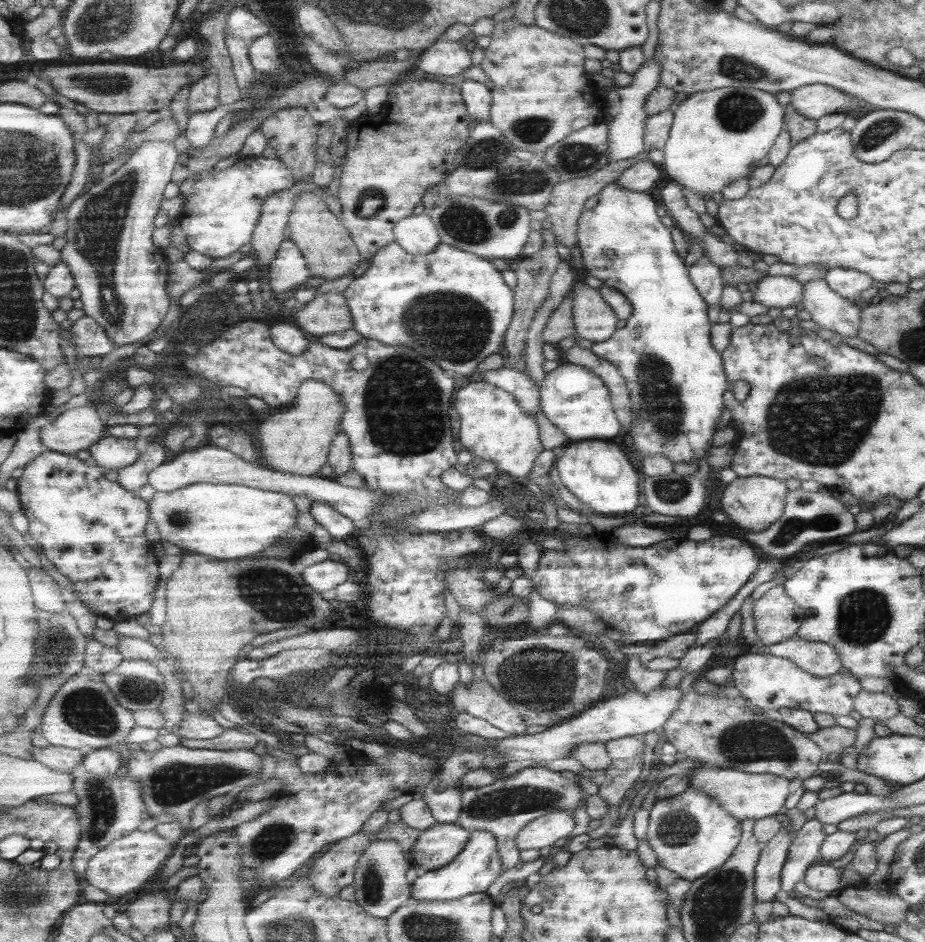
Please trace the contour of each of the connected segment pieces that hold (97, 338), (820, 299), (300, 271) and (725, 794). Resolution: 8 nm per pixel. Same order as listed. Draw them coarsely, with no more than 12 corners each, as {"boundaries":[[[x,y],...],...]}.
{"boundaries":[[[87,314],[72,326],[78,360],[106,356],[117,345]],[[820,277],[803,284],[802,308],[820,329],[860,332],[861,309]],[[291,239],[273,260],[273,296],[300,289],[314,277]],[[701,765],[689,788],[732,818],[775,816],[795,784],[772,774]]]}

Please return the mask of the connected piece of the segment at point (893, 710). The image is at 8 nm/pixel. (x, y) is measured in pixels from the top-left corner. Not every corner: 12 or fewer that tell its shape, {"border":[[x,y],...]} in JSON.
{"border":[[862,689],[854,710],[883,724],[900,713],[898,701],[887,693]]}

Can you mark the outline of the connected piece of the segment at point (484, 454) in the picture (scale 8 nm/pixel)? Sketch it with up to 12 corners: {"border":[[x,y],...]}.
{"border":[[488,382],[456,395],[462,447],[517,483],[544,448],[537,419]]}

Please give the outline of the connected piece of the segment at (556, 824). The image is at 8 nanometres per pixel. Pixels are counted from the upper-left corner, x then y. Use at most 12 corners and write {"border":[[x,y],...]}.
{"border":[[552,811],[524,826],[520,851],[547,852],[571,838],[574,814]]}

